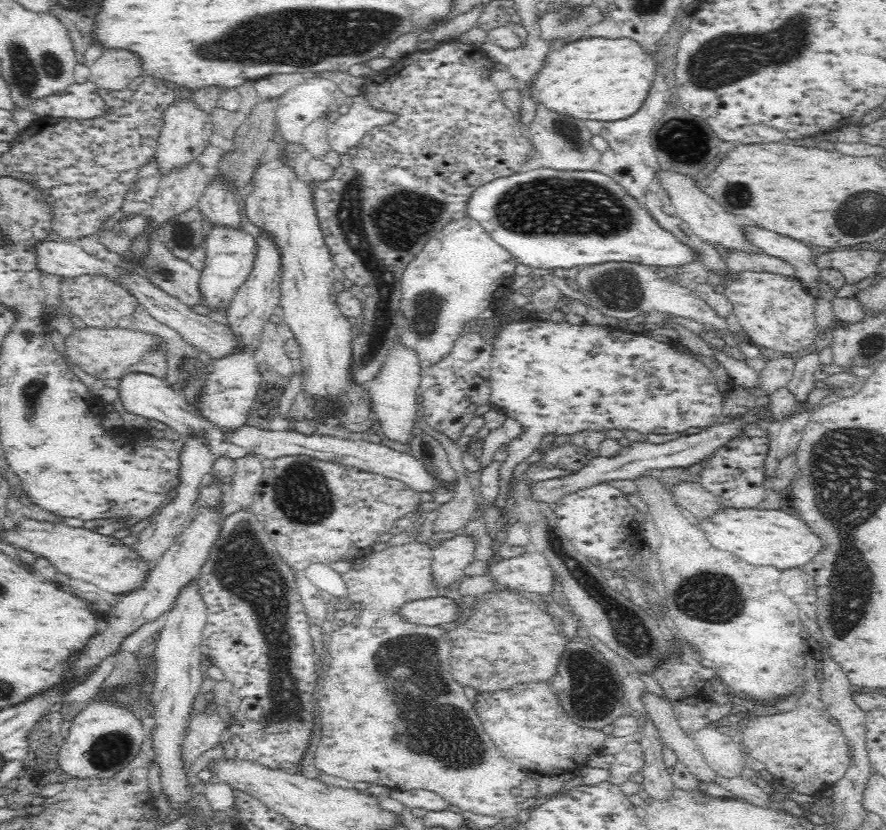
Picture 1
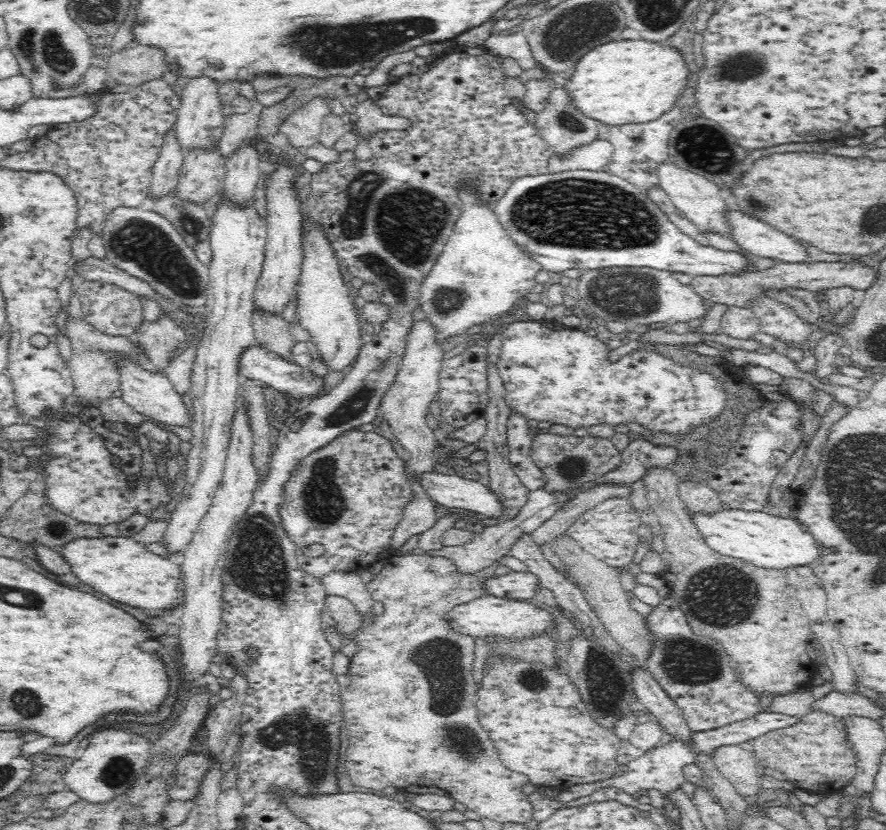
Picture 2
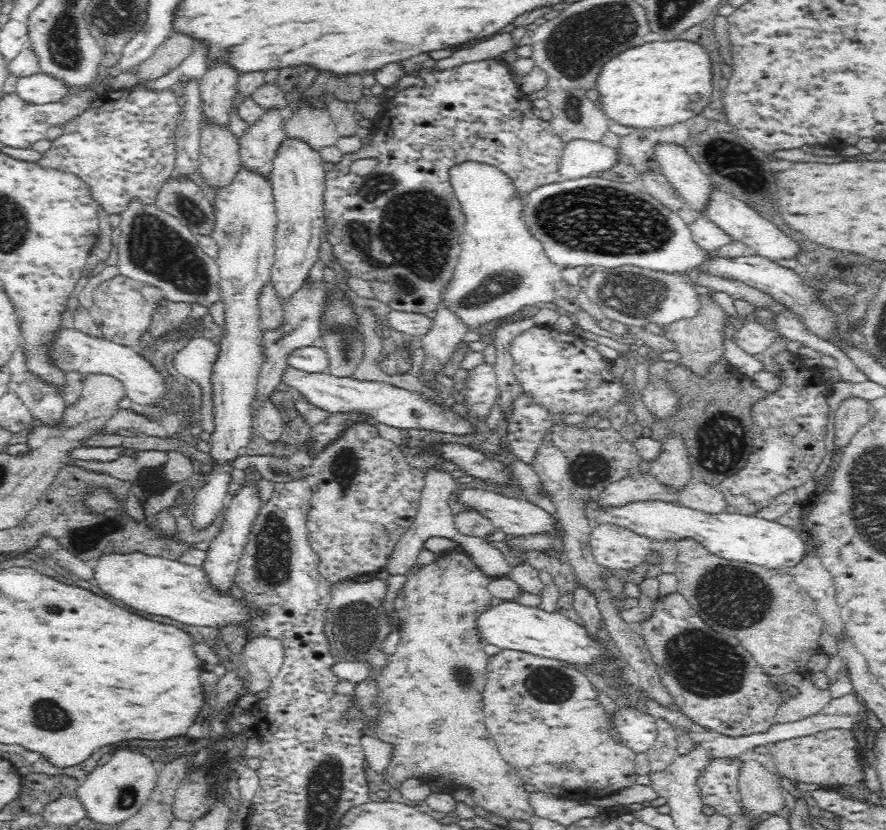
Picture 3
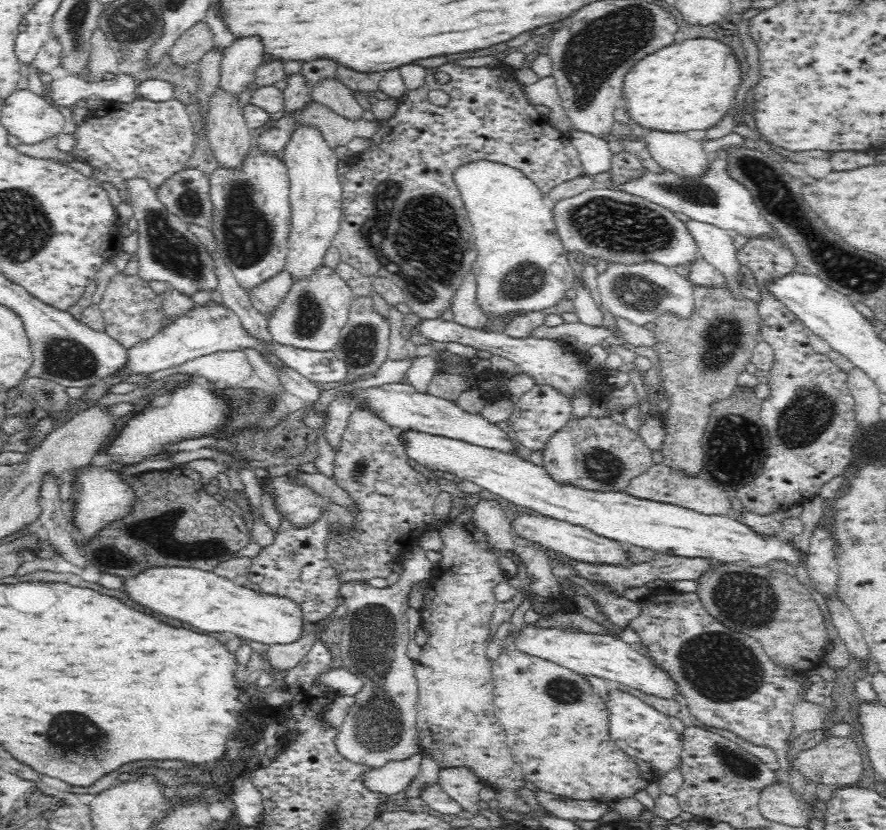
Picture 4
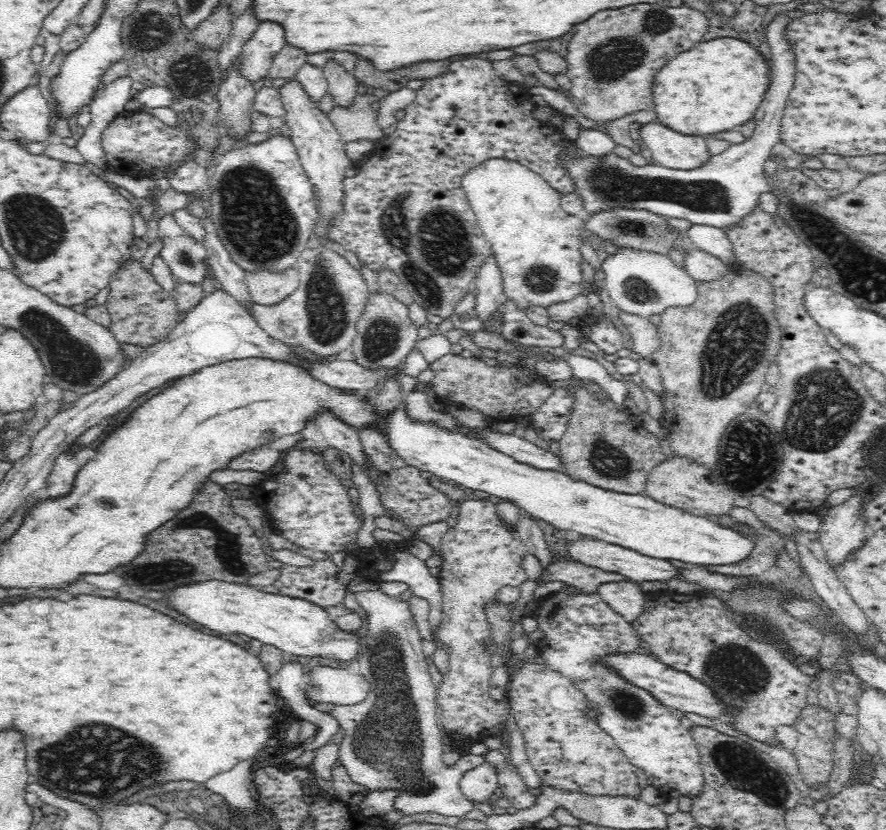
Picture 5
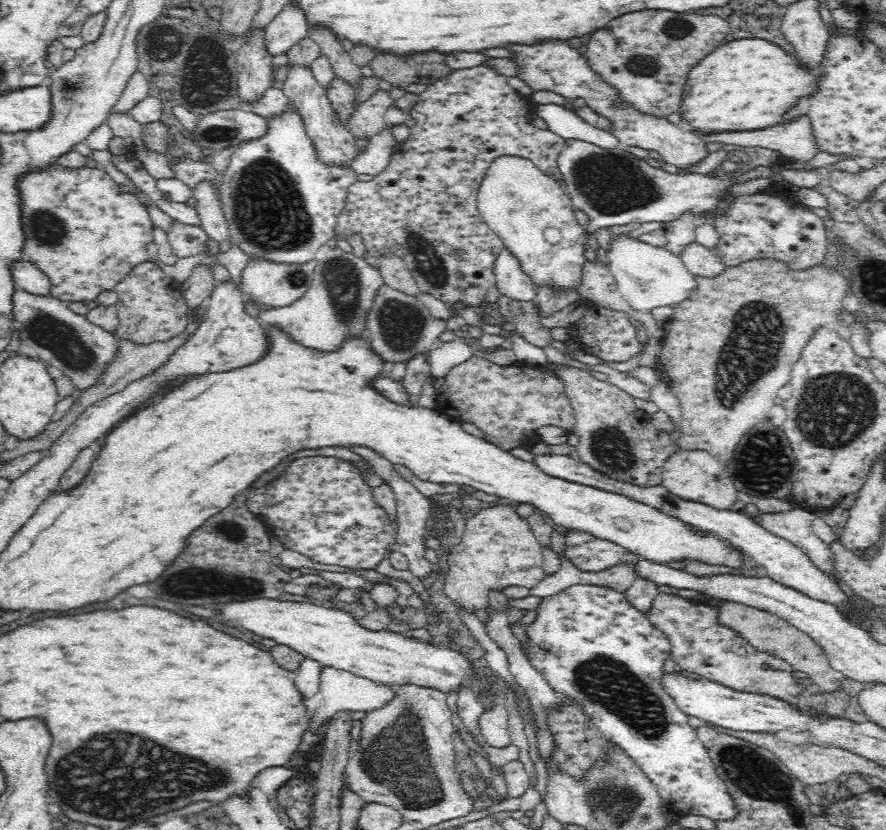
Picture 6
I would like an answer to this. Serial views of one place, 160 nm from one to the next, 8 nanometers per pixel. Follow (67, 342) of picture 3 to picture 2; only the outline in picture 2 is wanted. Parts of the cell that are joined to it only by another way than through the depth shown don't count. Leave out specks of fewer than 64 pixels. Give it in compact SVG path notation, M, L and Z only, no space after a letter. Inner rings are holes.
M117 358L118 366L124 373L123 384L120 395L123 401L130 406L138 415L146 416L150 420L170 424L170 426L190 426L191 414L188 408L187 399L182 396L169 381L164 373L154 373L144 370L131 360Z

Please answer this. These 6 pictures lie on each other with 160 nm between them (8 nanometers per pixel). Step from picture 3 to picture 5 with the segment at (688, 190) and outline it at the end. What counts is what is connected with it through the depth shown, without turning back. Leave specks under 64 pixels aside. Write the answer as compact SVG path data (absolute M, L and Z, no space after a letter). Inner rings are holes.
M656 122L642 125L639 132L656 165L692 170L704 166L711 157L705 136L680 134Z

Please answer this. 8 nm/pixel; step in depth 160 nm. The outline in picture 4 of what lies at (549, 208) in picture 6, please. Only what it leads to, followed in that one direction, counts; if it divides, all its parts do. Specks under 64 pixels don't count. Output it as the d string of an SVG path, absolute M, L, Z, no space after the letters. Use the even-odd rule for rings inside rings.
M475 160L459 166L454 171L453 181L459 190L459 195L467 210L467 215L472 227L472 246L474 247L475 254L470 270L474 273L474 281L476 281L476 296L474 296L474 303L476 303L476 307L478 307L486 317L504 316L504 314L512 314L512 312L528 313L542 311L555 306L564 298L564 296L572 294L576 281L576 273L573 271L570 263L568 263L567 253L563 252L561 244L558 246L559 238L557 238L557 234L555 234L555 230L553 230L553 218L551 218L550 209L543 203L543 200L541 200L546 194L541 194L536 186L534 186L519 170L489 160Z

